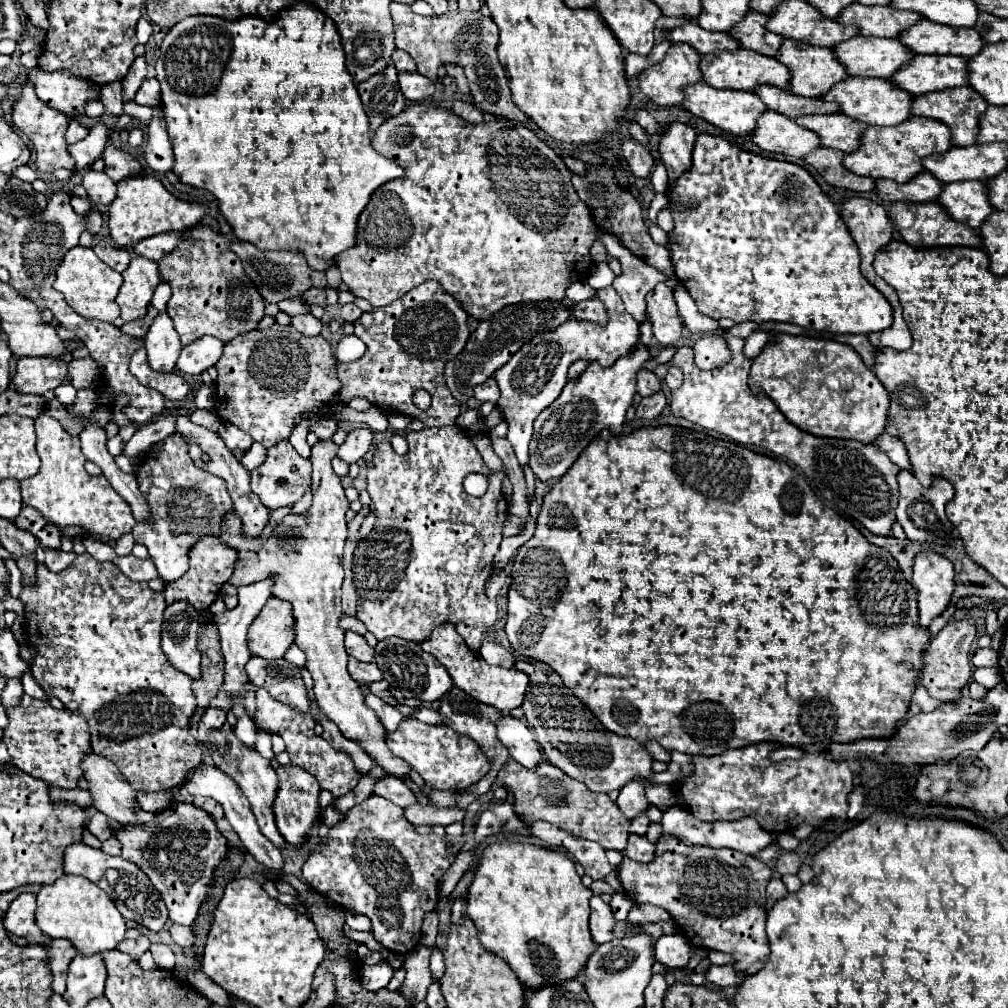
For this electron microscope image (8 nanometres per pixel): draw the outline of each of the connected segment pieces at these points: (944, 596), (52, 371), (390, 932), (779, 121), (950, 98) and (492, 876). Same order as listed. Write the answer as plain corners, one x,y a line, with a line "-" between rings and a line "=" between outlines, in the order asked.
925,550
913,558
913,586
919,602
919,624
925,628
937,618
953,596
953,564
939,552
=
23,356
17,364
17,374
13,378
15,390
21,394
45,394
47,390
55,390
67,378
67,362
51,356
=
373,794
361,804
357,804
355,808
347,810
345,818
329,828
327,840
319,842
313,854
303,864
303,878
313,890
317,890
327,900
339,904
349,912
369,916
373,922
373,936
379,944
383,944
391,952
407,954
419,946
423,916
425,912
437,908
439,880
453,864
463,844
463,840
451,840
451,842
453,842
453,850
449,850
443,840
431,842
429,838
421,836
415,830
415,826
405,818
403,808
391,804
391,800
383,796
=
769,110
761,116
753,142
767,152
779,152
795,158
803,158
821,146
819,134
809,128
801,128
793,118
=
951,88
951,90
939,90
923,96
915,96
913,100
913,114
925,116
925,118
935,118
941,122
947,122
953,134
953,144
955,146
971,146
977,144
977,134
979,134
979,122
981,116
987,110
987,102
979,92
973,88
=
501,838
483,850
465,896
465,910
479,930
481,944
507,960
525,986
537,988
539,984
557,984
575,978
595,950
595,942
589,934
591,894
593,892
583,886
573,860
565,852

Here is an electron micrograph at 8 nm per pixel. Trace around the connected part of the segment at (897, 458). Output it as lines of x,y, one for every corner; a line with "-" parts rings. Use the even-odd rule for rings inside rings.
881,434
875,444
879,444
879,448
899,466
899,468
909,468
909,456
907,456
907,450
903,448
903,442
897,438
897,436
891,436
891,434

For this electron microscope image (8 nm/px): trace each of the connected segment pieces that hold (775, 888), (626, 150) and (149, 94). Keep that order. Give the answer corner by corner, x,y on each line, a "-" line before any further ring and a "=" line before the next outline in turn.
771,878
767,884
767,906
771,906
775,900
783,898
785,894
787,894
787,888
781,882
781,878
=
621,138
621,150
627,166
637,178
647,178
653,166
653,156
649,148
635,138
=
157,78
143,80
141,88
135,94
135,102
137,104
143,104
143,106
155,106
155,104
161,102
161,90
159,90

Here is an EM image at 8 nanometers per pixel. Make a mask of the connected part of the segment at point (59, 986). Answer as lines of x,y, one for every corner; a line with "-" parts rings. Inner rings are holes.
61,938
47,940
47,944
43,948
45,948
45,954
47,954
47,966
49,966
51,976
53,976
51,988
53,988
53,992
63,994
65,992
67,964
69,964
69,960
73,960
77,956
75,948
69,940
61,940

